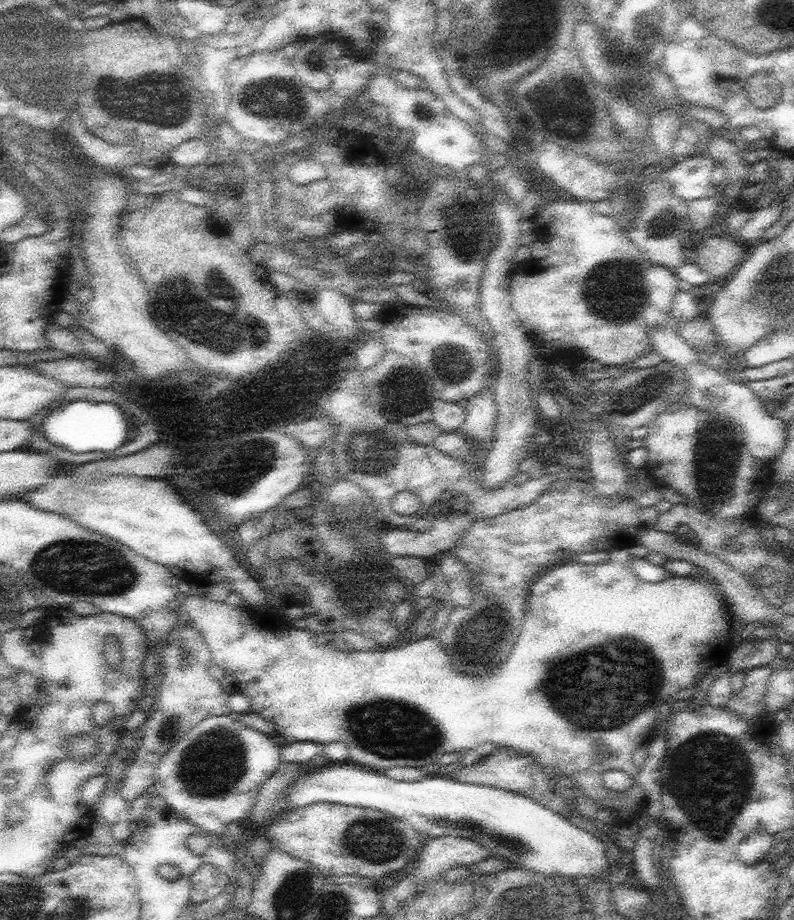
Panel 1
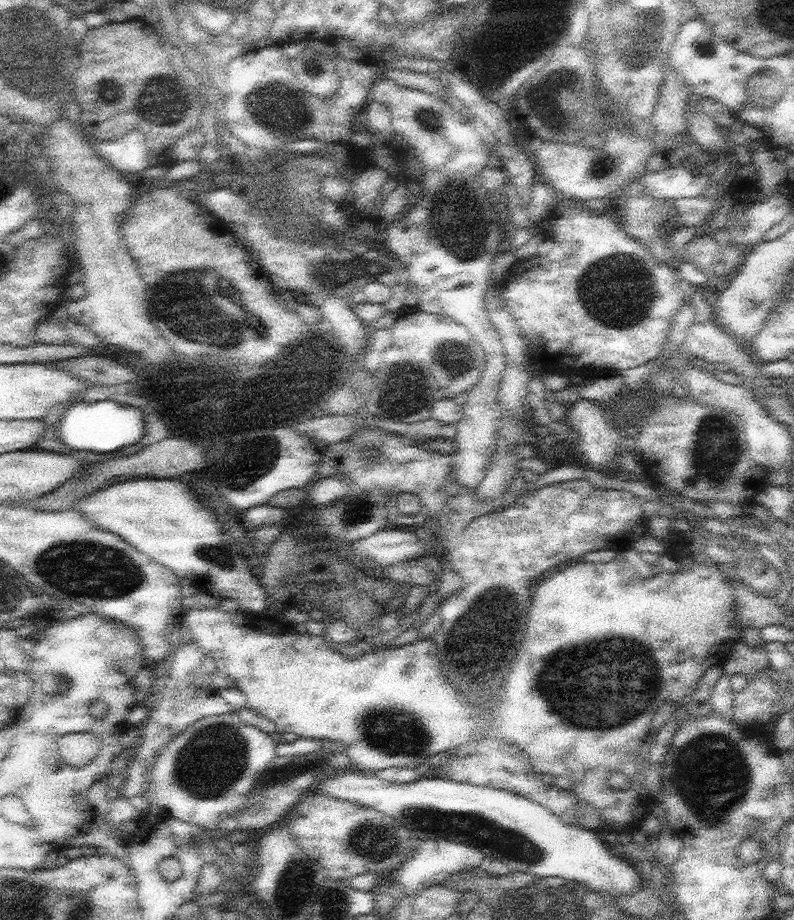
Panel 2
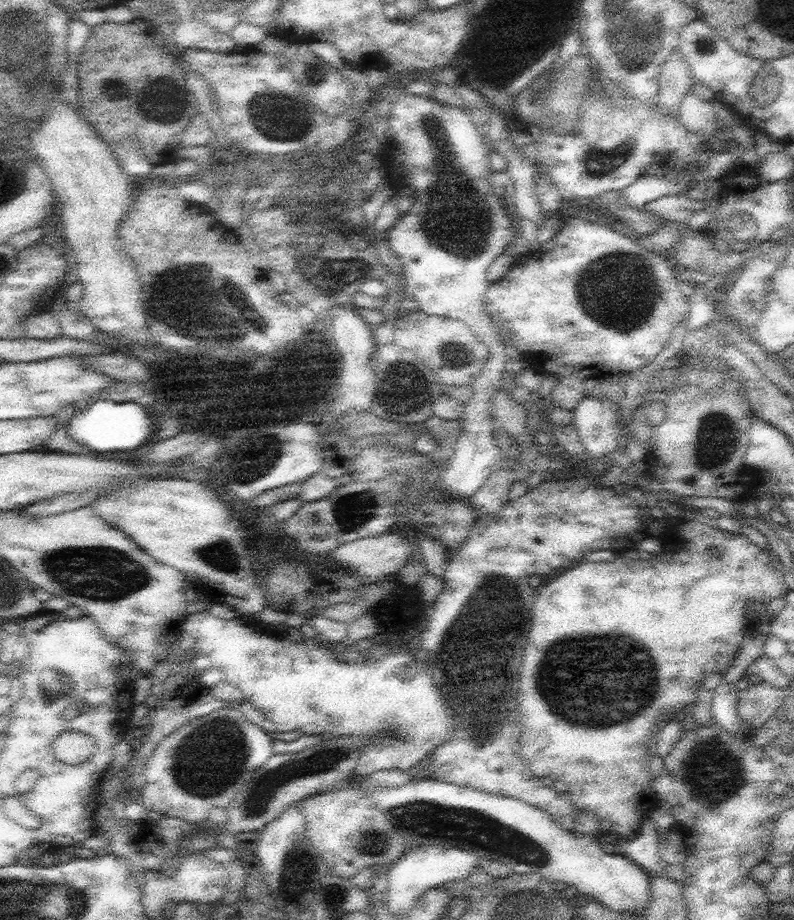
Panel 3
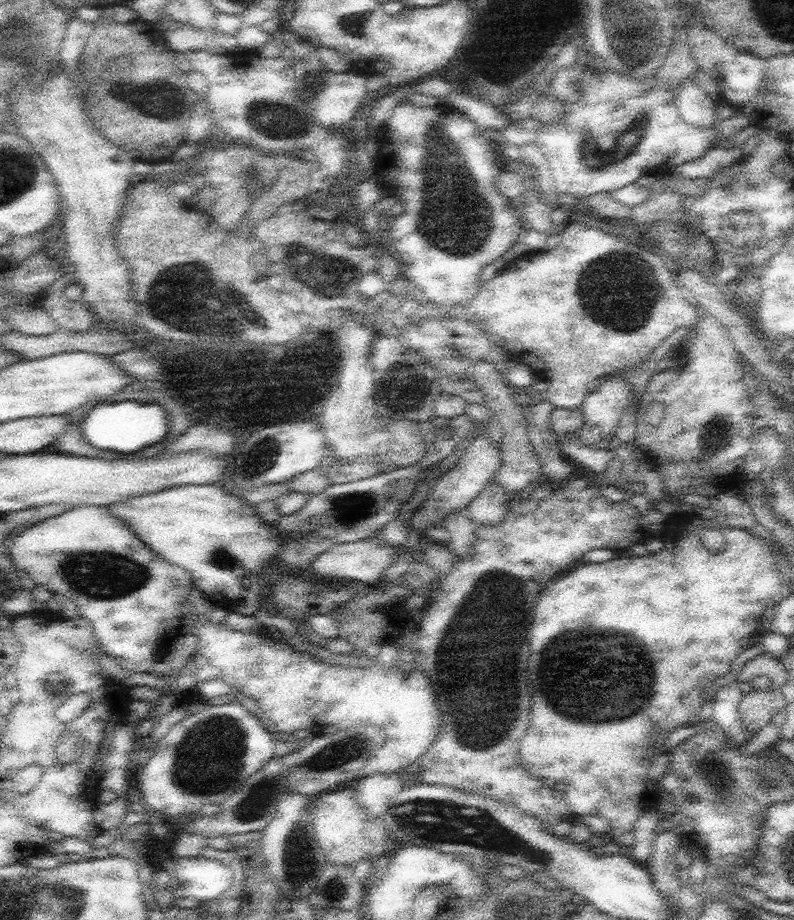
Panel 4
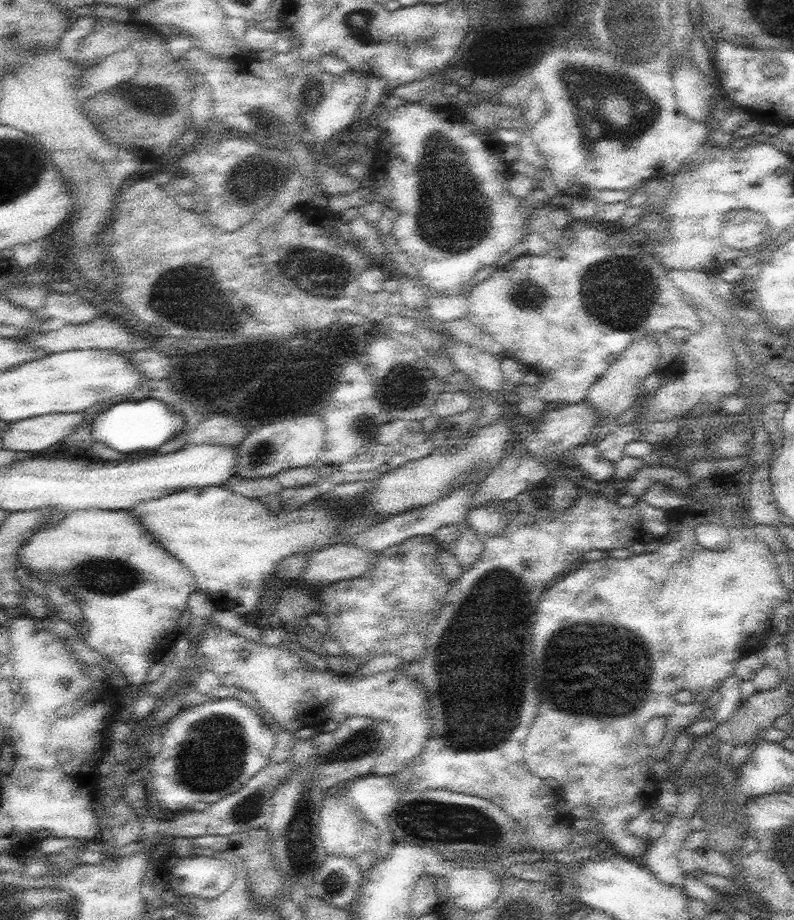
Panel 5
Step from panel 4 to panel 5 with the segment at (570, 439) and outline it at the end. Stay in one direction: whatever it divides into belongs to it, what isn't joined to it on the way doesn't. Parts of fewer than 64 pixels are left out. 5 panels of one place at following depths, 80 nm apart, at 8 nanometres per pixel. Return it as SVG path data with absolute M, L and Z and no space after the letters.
M583 444L570 450L569 456L578 464L581 472L596 482L604 482L612 478L615 464L602 457L592 444Z

